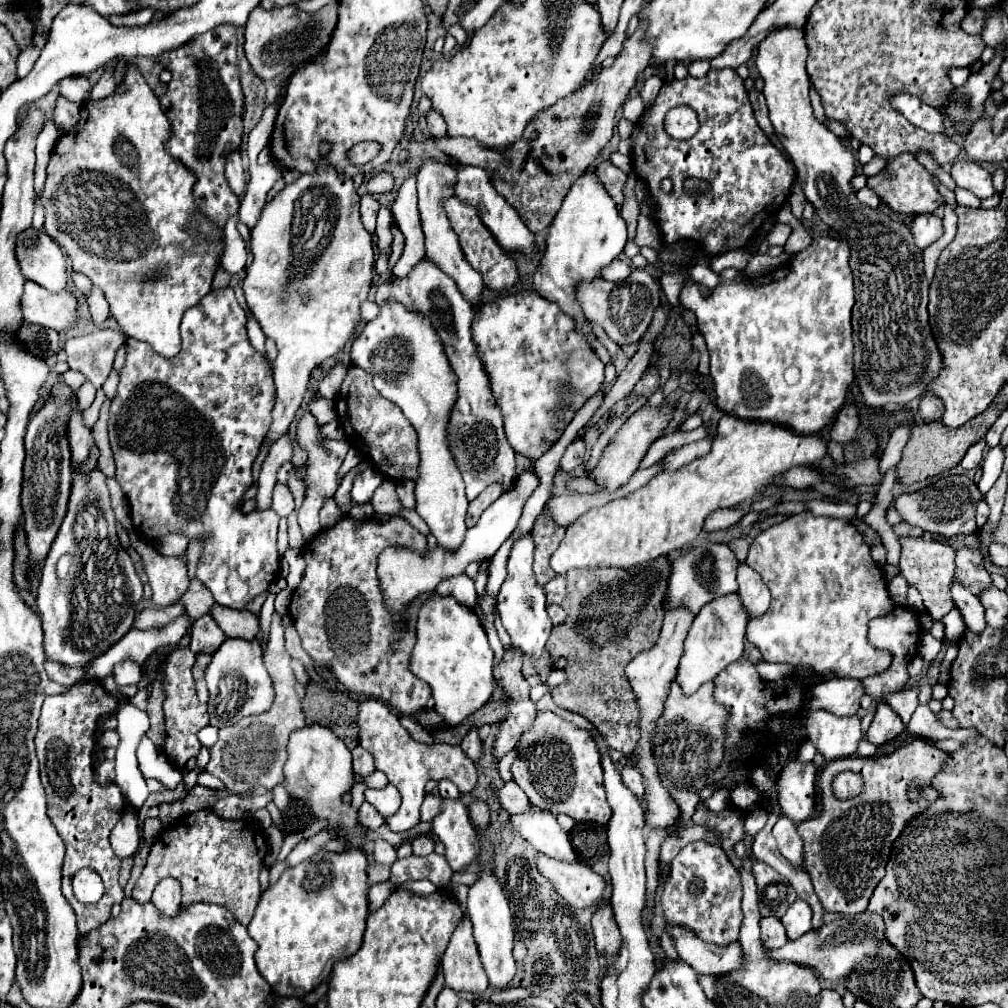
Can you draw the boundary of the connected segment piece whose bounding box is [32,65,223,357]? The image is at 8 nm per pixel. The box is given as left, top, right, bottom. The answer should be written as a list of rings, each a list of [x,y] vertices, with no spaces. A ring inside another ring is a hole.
[[[127,65],[123,81],[105,99],[91,99],[91,83],[87,77],[63,79],[59,93],[79,105],[81,119],[61,137],[54,121],[50,120],[37,137],[32,227],[37,230],[45,227],[47,235],[69,255],[73,271],[87,275],[103,291],[111,307],[111,317],[127,337],[149,343],[163,357],[173,357],[179,353],[179,323],[185,309],[197,305],[211,291],[211,281],[223,251],[223,231],[209,223],[201,225],[201,237],[197,239],[183,231],[195,213],[191,195],[195,177],[163,149],[171,127],[159,107],[159,99],[135,65]]]

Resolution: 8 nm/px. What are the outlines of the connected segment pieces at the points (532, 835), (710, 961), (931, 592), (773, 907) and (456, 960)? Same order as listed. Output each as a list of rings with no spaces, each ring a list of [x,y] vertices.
[[[531,813],[531,815],[511,815],[511,825],[517,833],[529,841],[537,851],[563,861],[579,863],[567,833],[559,827],[553,813]]]
[[[665,923],[663,931],[671,935],[679,959],[689,963],[697,973],[723,975],[727,971],[741,967],[739,943],[717,947],[713,943],[705,943],[703,939],[697,939],[697,935],[693,935],[693,931],[689,931],[687,927],[677,927],[671,923]]]
[[[899,537],[903,553],[901,553],[901,573],[905,575],[905,579],[915,585],[919,589],[919,593],[923,595],[923,605],[929,611],[929,615],[939,621],[947,611],[951,611],[953,599],[949,595],[949,581],[953,579],[953,571],[955,571],[955,563],[953,563],[953,547],[949,545],[941,545],[937,541],[923,541],[917,537]]]
[[[753,861],[751,865],[753,877],[757,881],[757,893],[759,893],[759,907],[761,907],[761,915],[775,915],[775,917],[783,917],[785,911],[789,909],[789,905],[797,899],[791,883],[781,877],[775,869],[771,869],[765,863]]]
[[[467,917],[455,927],[449,945],[441,957],[441,969],[445,973],[445,985],[455,991],[485,991],[489,987],[483,971],[477,943],[471,933],[471,921]]]

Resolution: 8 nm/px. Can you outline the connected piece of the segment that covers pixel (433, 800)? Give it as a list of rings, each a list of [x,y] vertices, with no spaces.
[[[429,795],[423,799],[423,805],[421,805],[421,821],[431,821],[439,811],[439,799],[437,795]]]

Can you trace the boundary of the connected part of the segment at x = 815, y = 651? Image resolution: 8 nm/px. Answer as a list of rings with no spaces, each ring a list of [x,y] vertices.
[[[811,511],[791,515],[753,539],[747,563],[757,569],[765,585],[771,589],[769,611],[751,619],[747,625],[747,639],[761,651],[765,661],[785,661],[793,667],[807,665],[819,675],[831,675],[835,679],[865,679],[889,667],[891,655],[877,655],[877,649],[869,645],[867,623],[875,617],[887,615],[893,609],[893,601],[887,593],[887,583],[879,565],[871,559],[869,545],[863,541],[863,535],[853,523],[831,517],[815,517]]]

